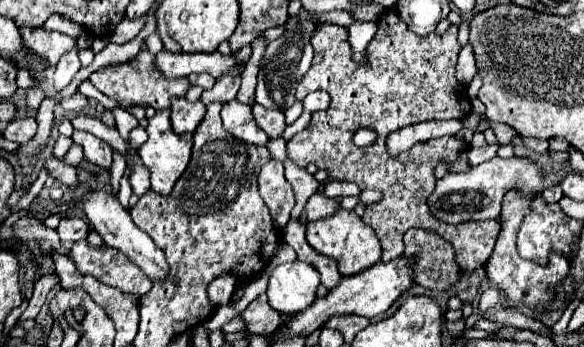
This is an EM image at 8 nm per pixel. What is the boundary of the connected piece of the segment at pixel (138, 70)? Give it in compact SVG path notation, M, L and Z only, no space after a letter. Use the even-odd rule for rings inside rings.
M141 50L133 60L127 60L123 64L109 66L109 70L99 70L91 74L91 84L107 94L109 98L117 100L123 108L127 106L151 106L155 110L163 110L171 106L173 96L185 96L189 90L189 80L187 78L165 78L155 66L153 66L153 54L147 50Z

